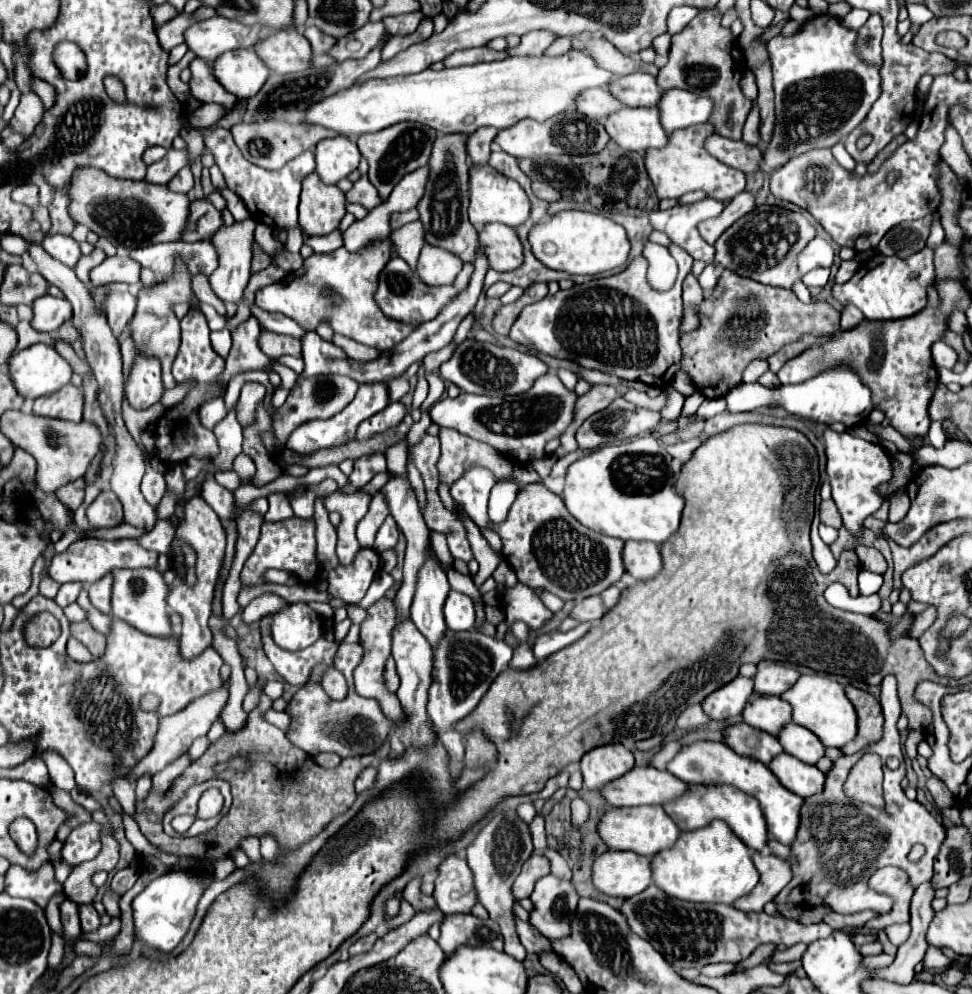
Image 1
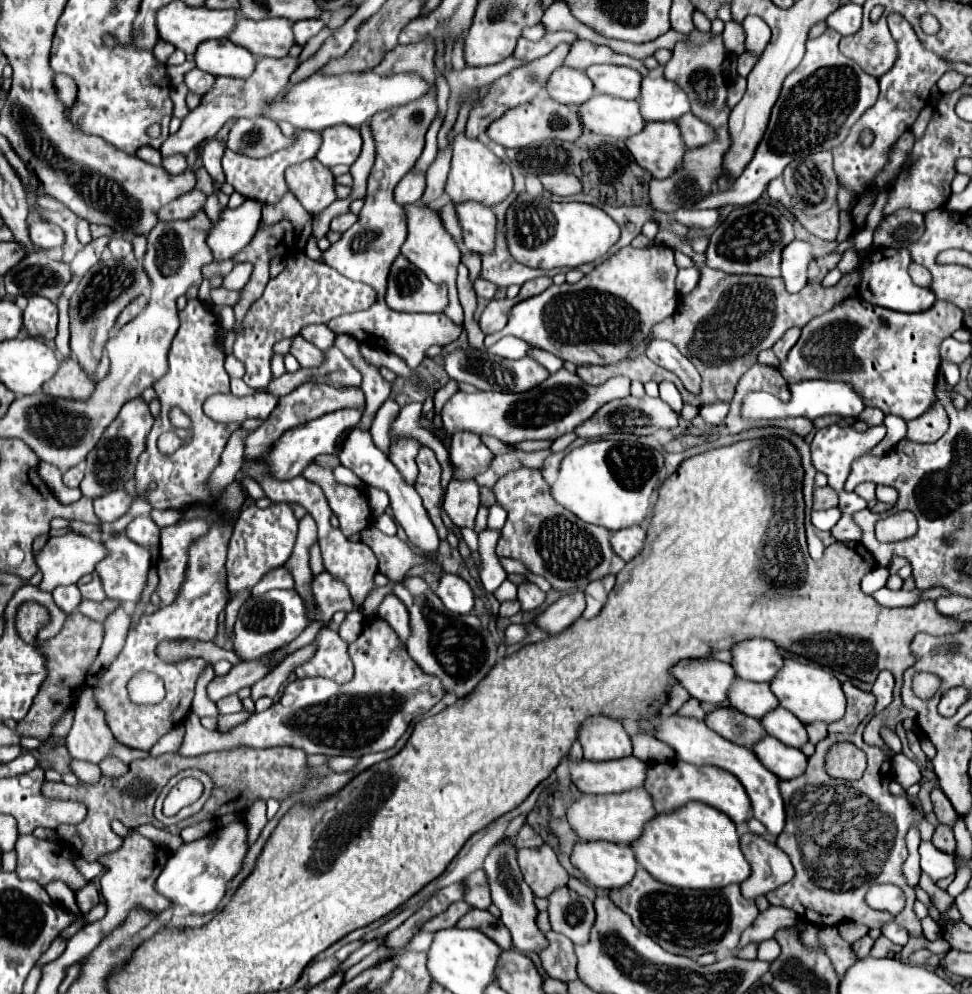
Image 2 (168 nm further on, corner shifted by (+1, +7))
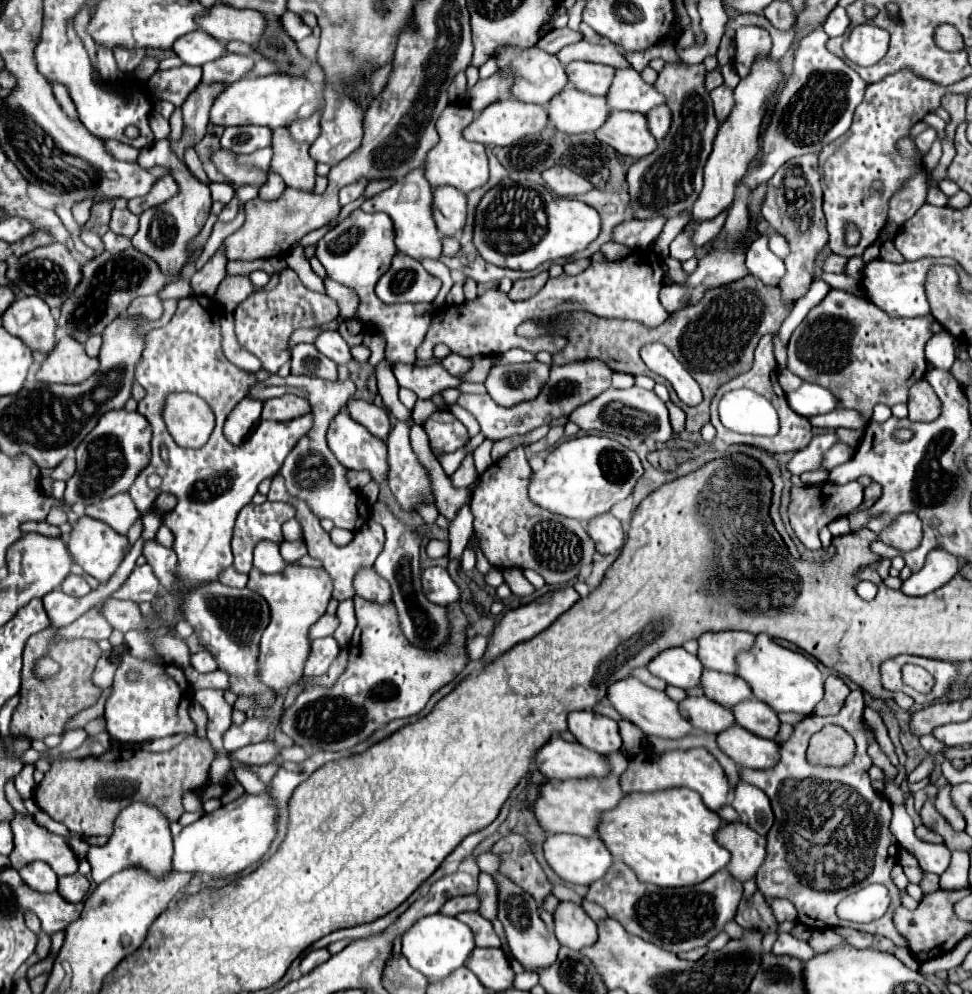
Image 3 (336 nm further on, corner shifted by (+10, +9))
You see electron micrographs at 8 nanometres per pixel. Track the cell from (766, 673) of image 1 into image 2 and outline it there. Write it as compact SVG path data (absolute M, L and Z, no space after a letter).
M751 638L733 648L733 668L743 680L769 682L783 668L783 656L773 642Z

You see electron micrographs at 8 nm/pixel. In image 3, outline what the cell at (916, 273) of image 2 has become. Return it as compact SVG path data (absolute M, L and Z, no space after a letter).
M886 240L884 244L882 244L882 250L880 250L880 258L884 258L884 260L890 260L890 262L902 262L904 258L902 258L902 254L894 248L894 244L890 242L890 240Z

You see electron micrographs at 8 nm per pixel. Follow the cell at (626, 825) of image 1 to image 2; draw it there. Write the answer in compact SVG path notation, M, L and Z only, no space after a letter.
M635 788L631 792L613 794L613 796L589 796L585 794L567 810L567 820L581 840L607 840L617 844L631 844L641 836L645 824L657 816L653 808L653 798L645 788Z

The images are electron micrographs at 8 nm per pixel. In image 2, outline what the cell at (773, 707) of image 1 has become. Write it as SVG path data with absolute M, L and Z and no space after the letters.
M737 678L729 690L729 702L733 708L745 716L761 720L767 712L775 710L779 704L769 688L769 684L757 684Z

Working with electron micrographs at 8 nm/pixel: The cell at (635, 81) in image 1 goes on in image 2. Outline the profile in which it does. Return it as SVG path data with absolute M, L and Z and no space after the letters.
M603 64L587 68L587 76L593 80L599 94L609 94L625 100L637 100L641 94L643 76L635 68Z

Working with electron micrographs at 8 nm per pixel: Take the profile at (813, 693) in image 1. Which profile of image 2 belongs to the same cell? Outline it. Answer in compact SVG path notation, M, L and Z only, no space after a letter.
M786 658L779 674L771 680L771 690L779 700L779 706L793 712L801 722L813 724L813 722L825 722L833 724L841 720L845 714L845 694L841 690L841 682L833 676L833 670L825 668L815 662Z

